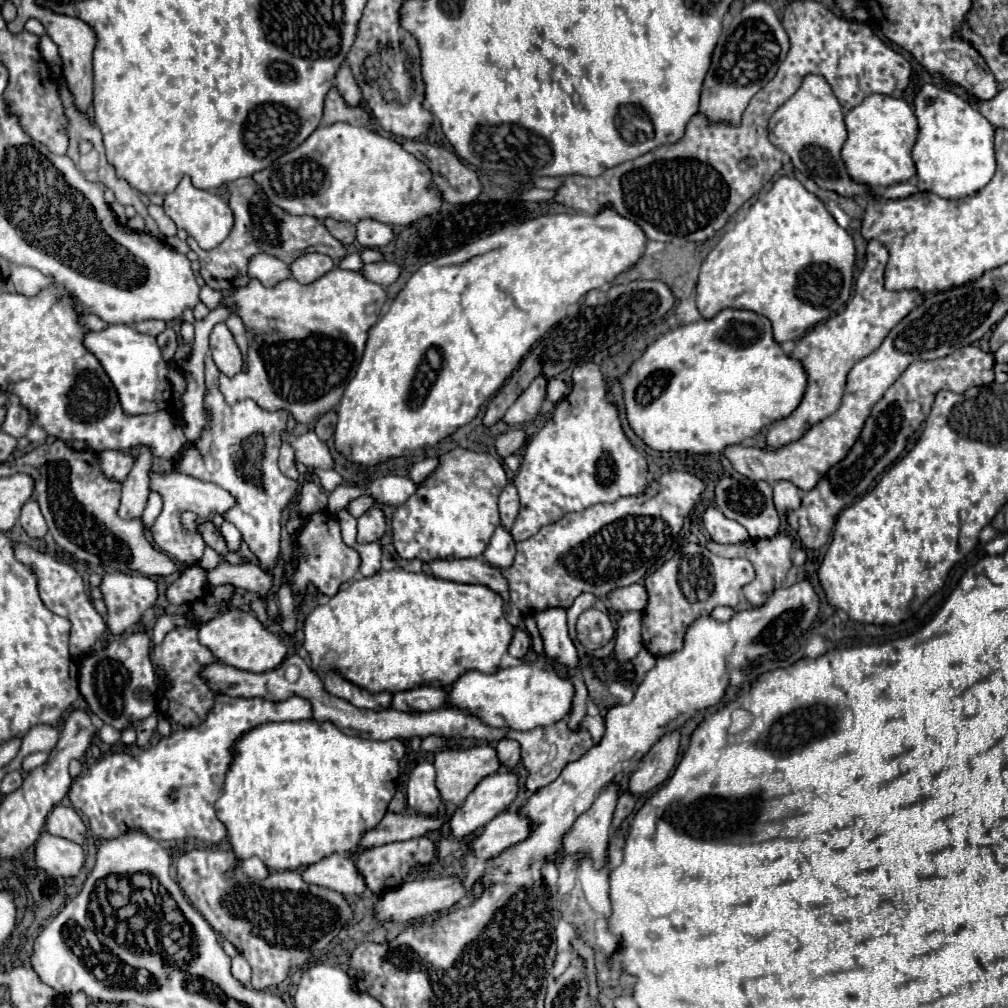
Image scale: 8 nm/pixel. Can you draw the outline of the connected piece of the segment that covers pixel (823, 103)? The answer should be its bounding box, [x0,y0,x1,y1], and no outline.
[770,76,874,198]

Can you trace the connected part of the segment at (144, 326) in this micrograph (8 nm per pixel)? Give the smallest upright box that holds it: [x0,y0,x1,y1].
[134,320,166,336]

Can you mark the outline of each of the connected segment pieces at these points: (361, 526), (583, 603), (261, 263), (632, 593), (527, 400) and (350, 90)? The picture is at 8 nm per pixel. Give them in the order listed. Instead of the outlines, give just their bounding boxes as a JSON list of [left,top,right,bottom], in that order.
[[358,506,386,544],[568,594,596,638],[248,252,290,286],[610,582,648,612],[504,376,546,424],[336,64,362,106]]

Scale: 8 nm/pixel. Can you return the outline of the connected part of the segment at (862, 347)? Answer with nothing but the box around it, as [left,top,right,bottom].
[768,240,924,448]

